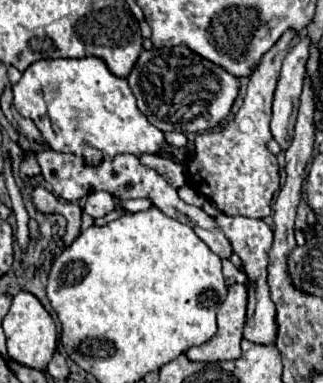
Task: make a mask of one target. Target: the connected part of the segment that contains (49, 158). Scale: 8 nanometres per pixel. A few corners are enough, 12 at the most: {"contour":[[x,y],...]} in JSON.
{"contour":[[55,150],[33,156],[55,194],[73,202],[107,190],[151,198],[221,258],[233,248],[217,222],[183,202],[133,154],[99,166]]}

